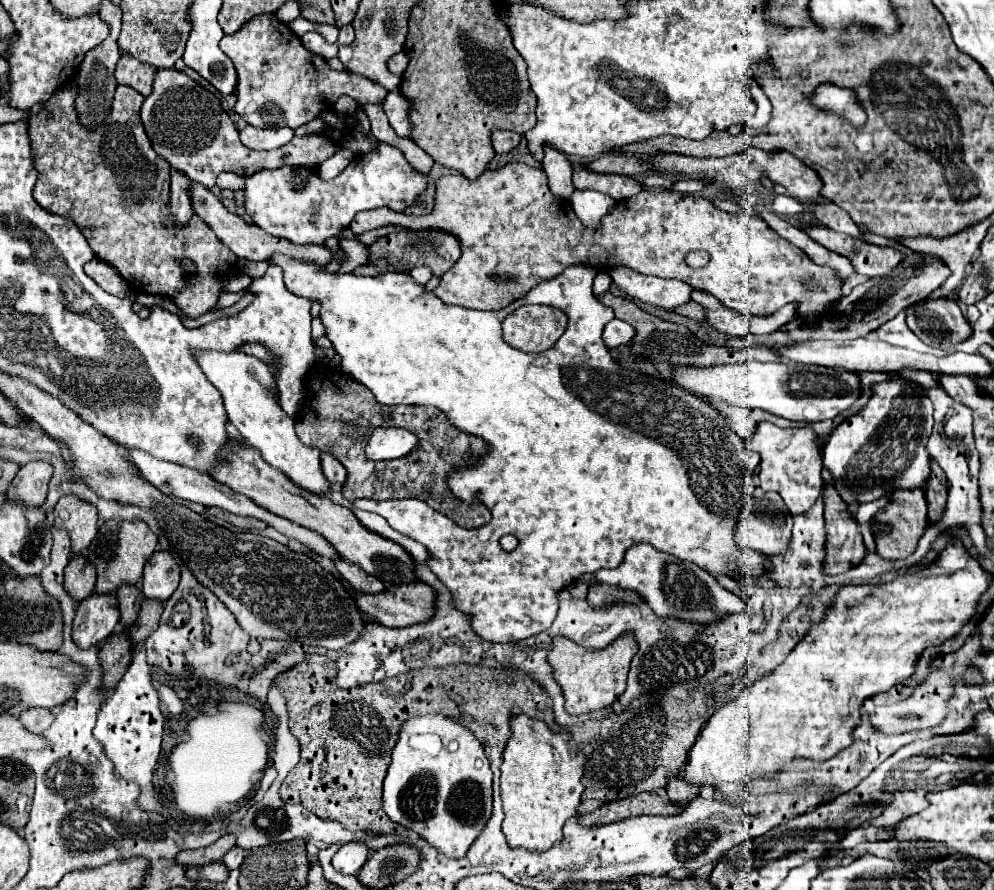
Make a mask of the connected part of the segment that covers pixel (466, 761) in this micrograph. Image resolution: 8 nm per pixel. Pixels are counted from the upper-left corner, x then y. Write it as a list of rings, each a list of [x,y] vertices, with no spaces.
[[[442,713],[416,715],[404,721],[384,779],[384,811],[394,823],[416,831],[440,853],[454,859],[466,855],[468,847],[492,815],[492,769],[482,743],[468,731],[468,727],[462,727]]]

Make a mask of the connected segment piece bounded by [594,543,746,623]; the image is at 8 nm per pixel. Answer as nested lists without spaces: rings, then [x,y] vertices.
[[[636,543],[626,551],[624,561],[616,569],[600,569],[594,573],[598,581],[618,585],[622,589],[634,589],[658,617],[678,617],[692,623],[714,623],[726,613],[744,611],[744,603],[730,591],[718,585],[718,581],[694,563],[682,561],[670,553],[658,551],[648,543]]]

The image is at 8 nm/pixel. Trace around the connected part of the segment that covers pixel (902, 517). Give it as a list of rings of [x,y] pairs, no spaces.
[[[916,489],[916,491],[894,491],[890,495],[886,509],[878,511],[874,515],[874,519],[880,519],[880,523],[892,523],[892,531],[888,531],[888,535],[880,535],[880,539],[876,539],[878,553],[886,559],[908,557],[916,549],[916,543],[922,537],[924,527],[928,525],[928,507],[926,507],[924,491],[920,491],[920,489]]]

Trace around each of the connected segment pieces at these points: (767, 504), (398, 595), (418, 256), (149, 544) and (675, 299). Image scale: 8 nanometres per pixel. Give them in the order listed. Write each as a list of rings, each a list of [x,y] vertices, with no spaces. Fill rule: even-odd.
[[[764,493],[764,499],[750,499],[740,511],[740,519],[736,523],[736,545],[742,551],[758,551],[766,557],[776,555],[788,547],[792,531],[792,515],[784,505],[778,493]]]
[[[424,583],[392,585],[376,595],[354,591],[354,595],[356,595],[356,605],[366,615],[370,615],[374,621],[378,621],[380,625],[386,625],[386,627],[408,627],[408,625],[422,623],[434,615],[434,591],[432,591],[432,587],[428,587]]]
[[[402,231],[402,233],[390,233],[388,237],[378,239],[374,245],[368,247],[370,251],[370,265],[376,267],[430,267],[436,277],[444,275],[460,257],[460,243],[454,235],[442,233],[442,231]]]
[[[110,519],[98,529],[96,539],[88,547],[88,559],[94,563],[98,571],[98,581],[96,581],[96,593],[114,593],[122,583],[138,583],[142,577],[144,563],[148,557],[156,551],[158,535],[150,531],[150,527],[140,521],[120,521],[120,519]]]
[[[616,267],[612,269],[610,277],[630,297],[640,299],[644,303],[652,303],[666,311],[690,301],[690,293],[692,293],[692,287],[688,283],[648,277],[638,271],[632,271],[630,267]]]

